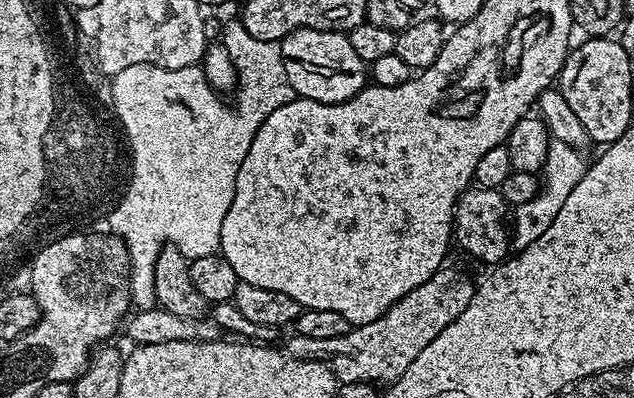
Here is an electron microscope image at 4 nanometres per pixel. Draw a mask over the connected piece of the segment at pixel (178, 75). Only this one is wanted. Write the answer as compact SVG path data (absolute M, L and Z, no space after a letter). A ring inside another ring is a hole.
M241 21L232 26L232 30L222 30L222 45L230 52L238 71L236 103L232 110L206 81L199 65L171 70L161 66L134 64L111 75L112 106L132 145L132 179L128 182L124 199L113 208L108 218L107 229L128 245L128 253L134 256L137 271L150 272L156 263L156 255L166 244L178 247L189 256L219 251L222 220L226 220L226 212L236 191L238 168L266 116L270 116L274 108L282 108L282 104L292 101L294 97L287 82L279 45L258 40L250 36L250 32L244 34L245 30Z

